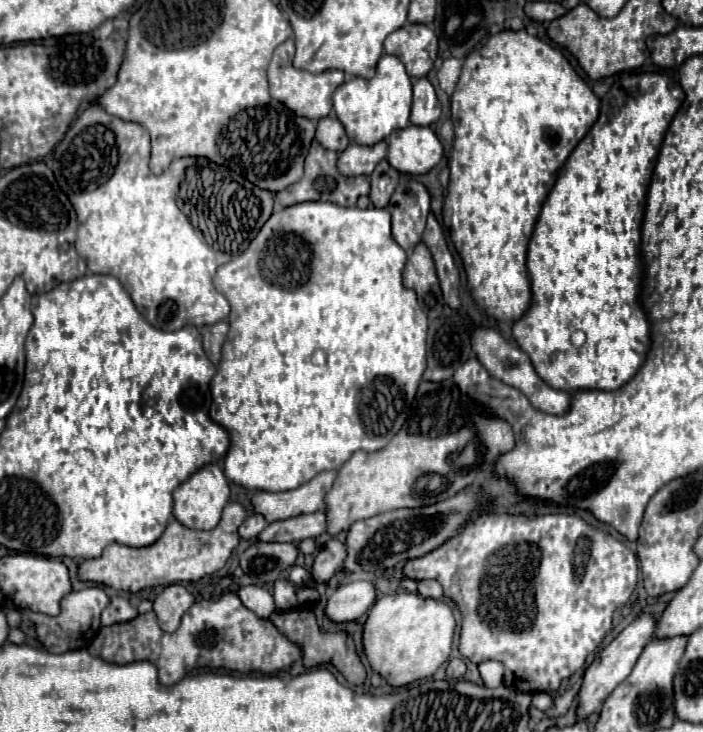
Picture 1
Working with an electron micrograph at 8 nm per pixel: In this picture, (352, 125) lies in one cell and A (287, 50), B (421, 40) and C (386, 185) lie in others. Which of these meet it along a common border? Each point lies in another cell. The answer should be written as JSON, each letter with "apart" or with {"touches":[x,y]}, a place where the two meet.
{"A":{"touches":[334,92]},"B":{"touches":[402,64]},"C":"apart"}

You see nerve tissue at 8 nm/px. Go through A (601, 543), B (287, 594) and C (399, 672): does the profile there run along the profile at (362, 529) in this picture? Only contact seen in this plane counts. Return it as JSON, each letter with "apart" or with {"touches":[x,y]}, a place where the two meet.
{"A":{"touches":[430,551]},"B":"apart","C":"apart"}

